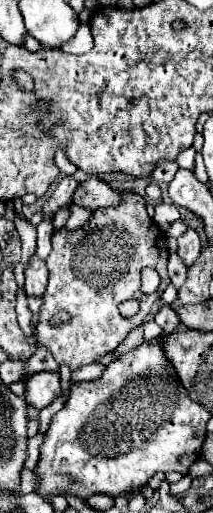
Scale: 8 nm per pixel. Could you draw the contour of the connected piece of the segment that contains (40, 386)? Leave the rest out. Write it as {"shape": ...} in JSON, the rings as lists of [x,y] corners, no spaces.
{"shape":[[[51,371],[35,373],[23,385],[25,385],[27,405],[31,405],[35,409],[47,407],[49,403],[53,403],[61,395],[59,373],[51,373]]]}

